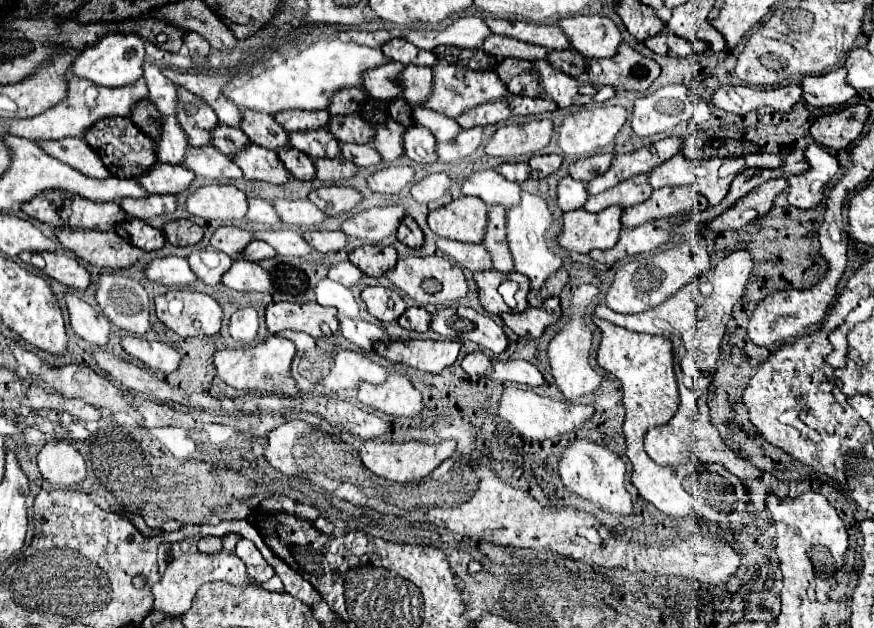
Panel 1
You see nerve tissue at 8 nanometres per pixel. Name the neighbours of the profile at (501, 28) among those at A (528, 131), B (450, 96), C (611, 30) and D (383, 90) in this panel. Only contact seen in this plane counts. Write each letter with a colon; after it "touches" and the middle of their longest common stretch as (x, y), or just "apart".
A: apart
B: apart
C: touches (564, 33)
D: apart

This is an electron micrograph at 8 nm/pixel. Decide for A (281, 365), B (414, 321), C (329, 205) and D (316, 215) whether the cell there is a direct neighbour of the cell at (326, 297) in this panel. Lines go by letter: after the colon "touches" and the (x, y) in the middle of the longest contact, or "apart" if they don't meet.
A: apart
B: apart
C: apart
D: apart

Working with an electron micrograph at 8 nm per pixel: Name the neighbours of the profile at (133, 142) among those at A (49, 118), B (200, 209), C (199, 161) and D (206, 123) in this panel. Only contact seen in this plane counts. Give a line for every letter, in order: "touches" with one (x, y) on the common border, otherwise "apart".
A: touches (103, 119)
B: apart
C: apart
D: apart

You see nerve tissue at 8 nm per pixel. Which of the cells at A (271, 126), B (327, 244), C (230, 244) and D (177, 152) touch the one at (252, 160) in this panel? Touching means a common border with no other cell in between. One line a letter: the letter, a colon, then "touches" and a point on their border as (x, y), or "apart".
A: touches (264, 147)
B: apart
C: apart
D: apart

